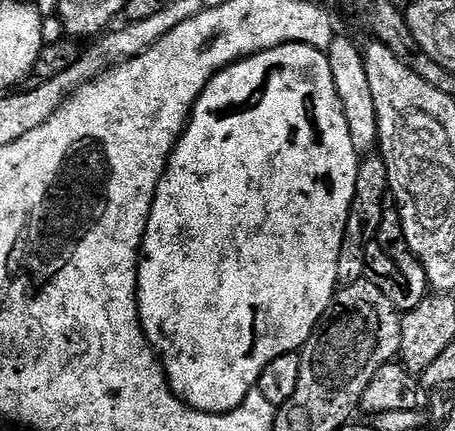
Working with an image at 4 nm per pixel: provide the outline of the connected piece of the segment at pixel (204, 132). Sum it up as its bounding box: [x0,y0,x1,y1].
[137,44,360,412]

